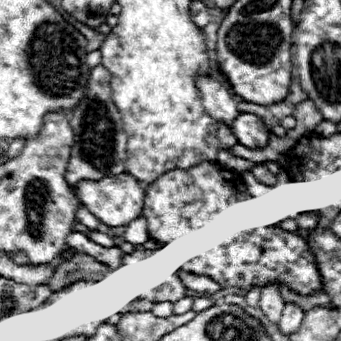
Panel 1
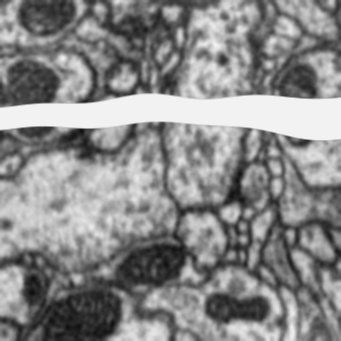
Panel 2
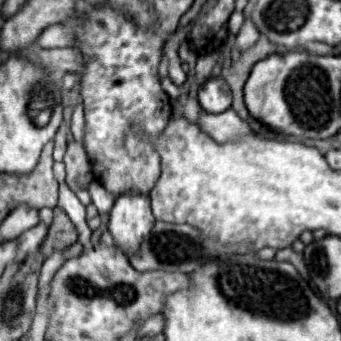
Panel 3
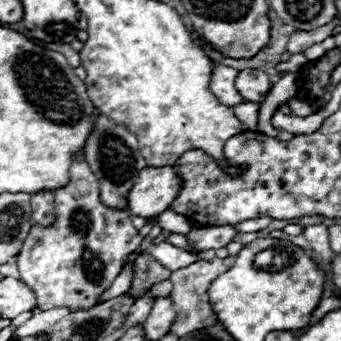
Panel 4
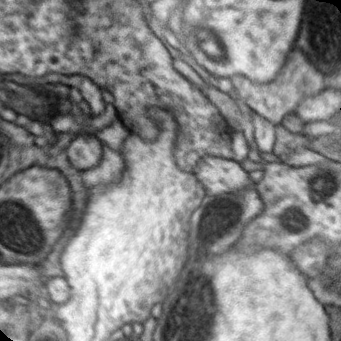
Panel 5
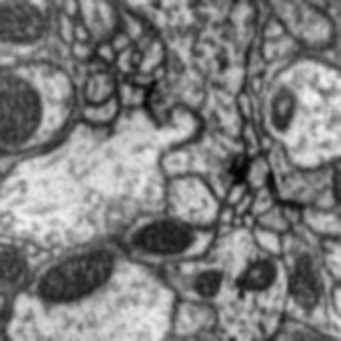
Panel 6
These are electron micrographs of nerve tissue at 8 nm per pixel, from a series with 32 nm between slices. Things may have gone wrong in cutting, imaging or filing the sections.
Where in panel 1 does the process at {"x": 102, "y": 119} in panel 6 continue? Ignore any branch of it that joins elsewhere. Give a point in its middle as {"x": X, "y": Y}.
{"x": 215, "y": 100}

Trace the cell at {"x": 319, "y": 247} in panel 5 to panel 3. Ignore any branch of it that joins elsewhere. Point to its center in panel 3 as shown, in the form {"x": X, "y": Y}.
{"x": 155, "y": 324}

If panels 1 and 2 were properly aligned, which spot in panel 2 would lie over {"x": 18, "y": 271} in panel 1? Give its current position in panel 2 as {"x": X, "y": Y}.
{"x": 291, "y": 326}

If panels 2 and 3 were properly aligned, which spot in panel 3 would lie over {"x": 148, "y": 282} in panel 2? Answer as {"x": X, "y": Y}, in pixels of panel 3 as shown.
{"x": 185, "y": 264}

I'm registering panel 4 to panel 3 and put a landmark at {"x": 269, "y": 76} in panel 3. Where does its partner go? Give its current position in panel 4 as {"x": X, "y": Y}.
{"x": 252, "y": 31}

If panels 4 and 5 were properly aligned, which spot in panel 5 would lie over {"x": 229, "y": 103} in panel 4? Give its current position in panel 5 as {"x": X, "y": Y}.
{"x": 118, "y": 160}

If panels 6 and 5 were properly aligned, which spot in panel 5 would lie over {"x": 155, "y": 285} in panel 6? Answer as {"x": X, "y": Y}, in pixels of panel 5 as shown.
{"x": 259, "y": 255}

